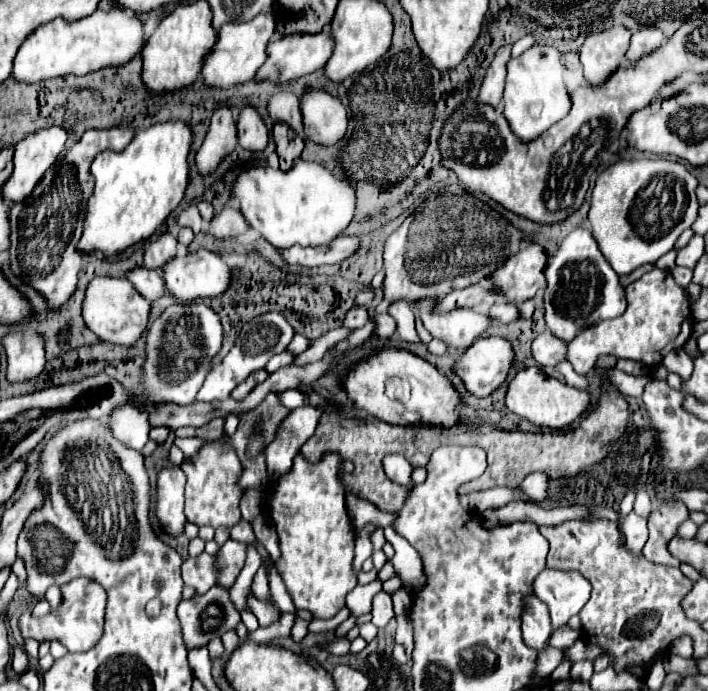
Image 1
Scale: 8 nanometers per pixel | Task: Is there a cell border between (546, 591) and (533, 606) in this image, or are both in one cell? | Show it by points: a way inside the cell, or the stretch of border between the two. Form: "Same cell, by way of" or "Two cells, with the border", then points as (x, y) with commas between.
Two cells, with the border (533, 593), (536, 594), (536, 596), (538, 596), (538, 598), (540, 598), (542, 602), (545, 602), (546, 606), (548, 606), (553, 630)

